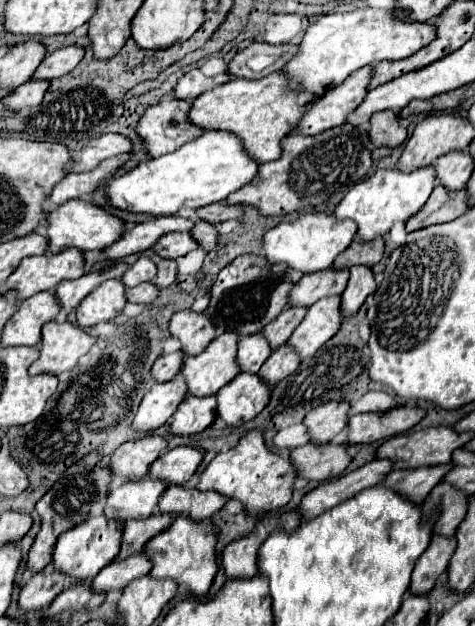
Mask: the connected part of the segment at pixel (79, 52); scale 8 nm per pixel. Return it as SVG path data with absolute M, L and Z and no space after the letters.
M67 46L67 48L55 50L53 54L43 58L39 68L31 76L31 80L47 80L47 82L51 82L51 80L63 78L81 62L83 54L85 54L83 48L77 48L77 46Z

